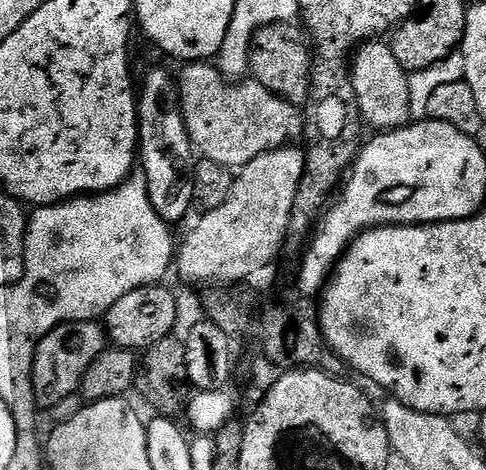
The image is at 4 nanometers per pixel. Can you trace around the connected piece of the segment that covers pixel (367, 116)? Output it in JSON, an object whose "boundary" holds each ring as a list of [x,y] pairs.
{"boundary":[[[367,42],[357,49],[352,56],[350,83],[358,99],[359,113],[367,125],[374,130],[403,128],[411,123],[409,106],[410,77],[396,62],[396,54],[392,54],[389,43]]]}

